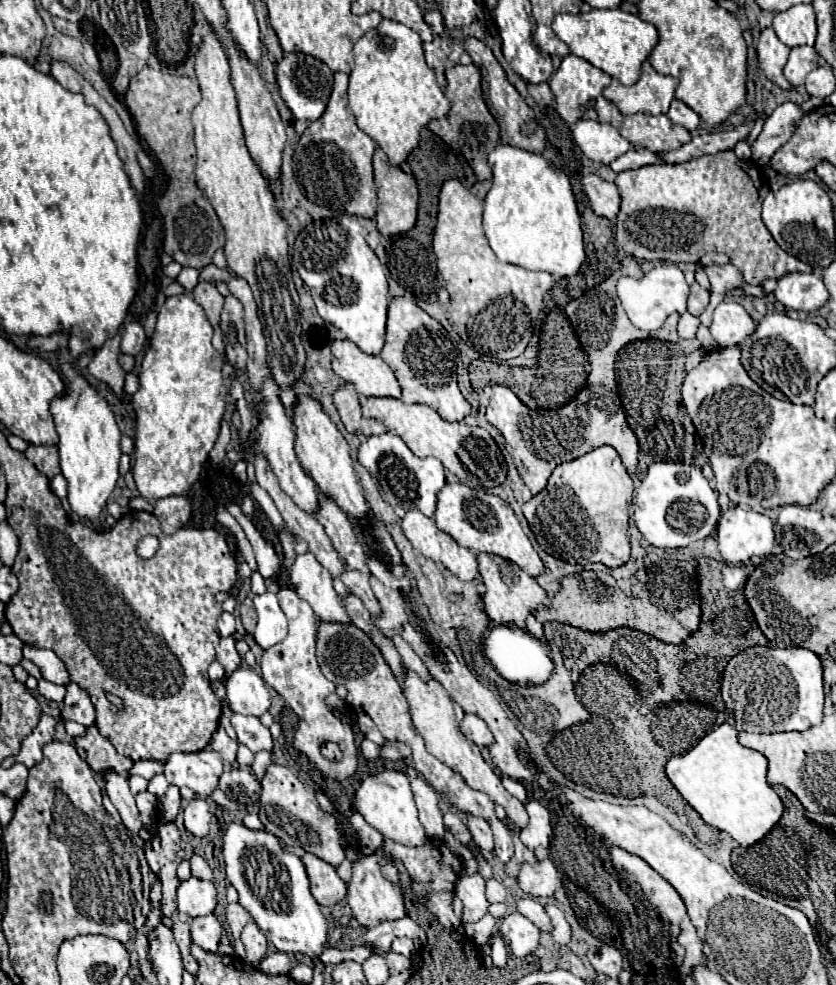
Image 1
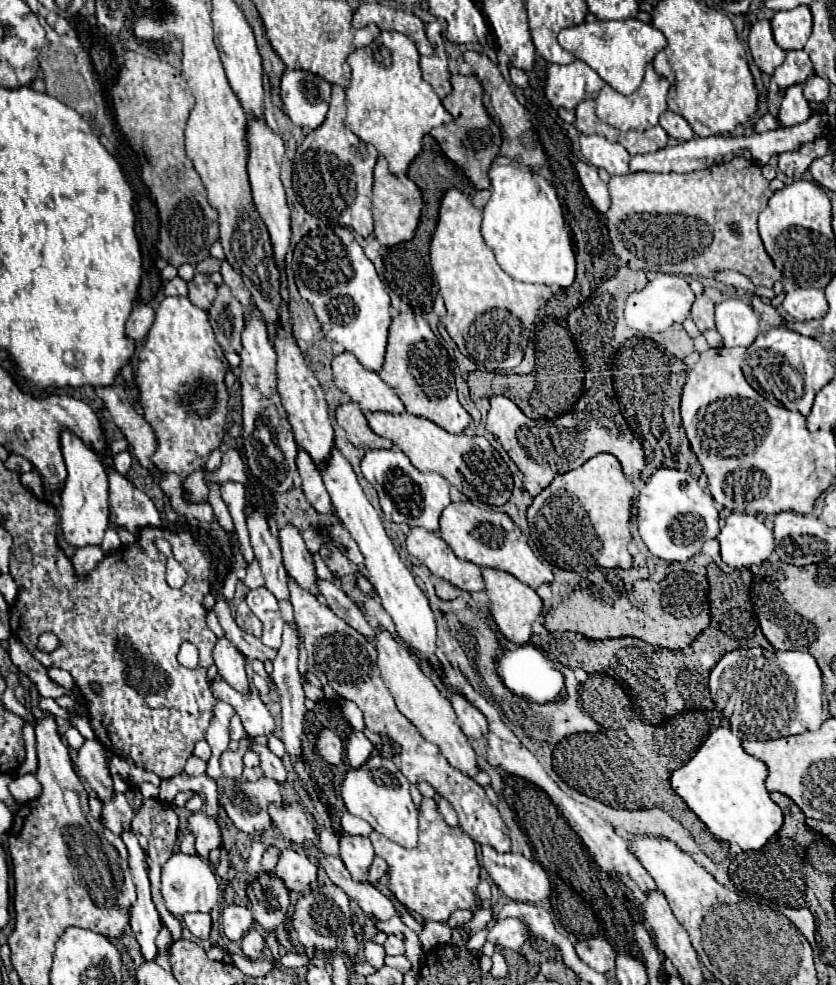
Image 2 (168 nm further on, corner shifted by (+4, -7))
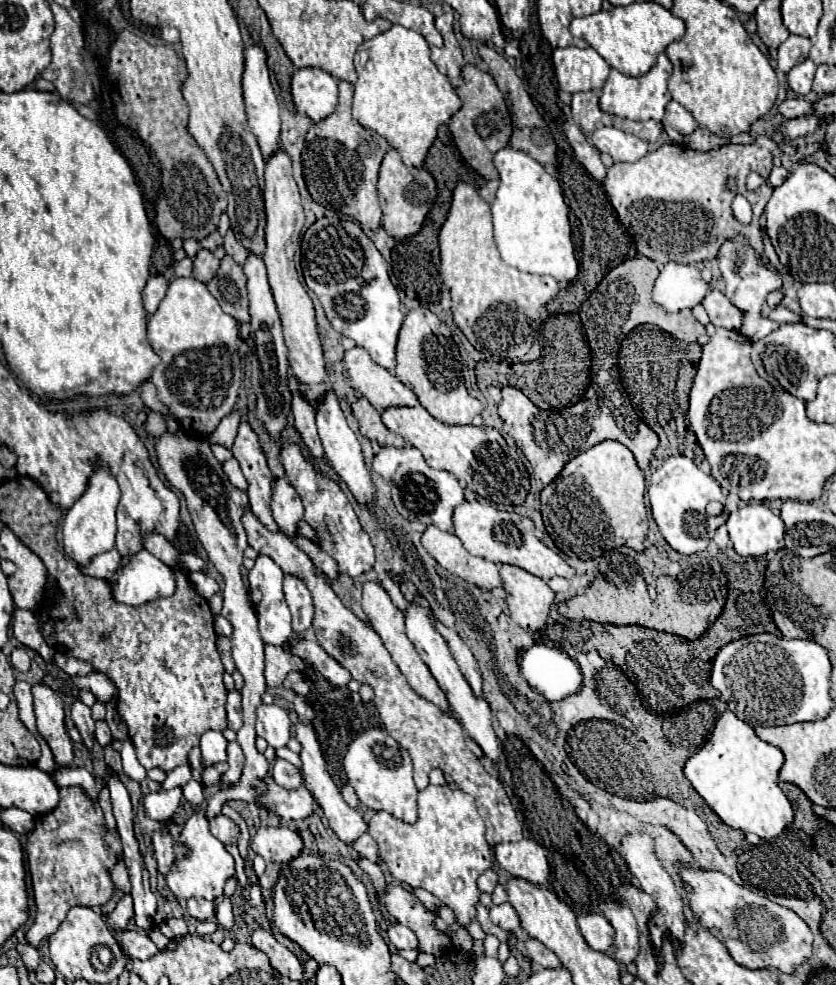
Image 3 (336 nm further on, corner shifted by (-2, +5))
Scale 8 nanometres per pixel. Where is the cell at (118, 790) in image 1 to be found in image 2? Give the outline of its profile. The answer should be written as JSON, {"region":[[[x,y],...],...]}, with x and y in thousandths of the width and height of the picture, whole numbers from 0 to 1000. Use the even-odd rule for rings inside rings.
{"region":[[[115,750],[100,752],[100,756],[93,760],[91,777],[93,777],[93,787],[103,791],[103,795],[117,805],[117,809],[122,813],[132,811],[136,803],[134,789],[124,775],[124,758]]]}

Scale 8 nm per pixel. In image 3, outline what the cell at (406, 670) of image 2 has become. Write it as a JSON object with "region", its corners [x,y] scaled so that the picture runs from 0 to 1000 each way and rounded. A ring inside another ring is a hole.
{"region":[[[450,590],[435,592],[433,618],[435,618],[435,622],[440,624],[445,639],[447,639],[447,641],[455,645],[455,649],[459,651],[464,663],[469,665],[469,671],[476,675],[476,679],[478,679],[478,681],[483,683],[483,687],[488,689],[490,697],[493,697],[502,708],[507,708],[510,712],[519,714],[524,720],[529,720],[533,726],[543,728],[543,724],[541,724],[541,720],[538,720],[538,716],[536,716],[536,712],[533,712],[531,702],[524,697],[524,693],[522,693],[522,689],[517,687],[517,683],[512,683],[512,677],[502,671],[500,663],[493,659],[493,653],[488,651],[488,647],[486,647],[486,643],[483,643],[483,624],[481,624],[481,620],[467,610],[464,602],[455,596],[455,592],[450,592]]]}

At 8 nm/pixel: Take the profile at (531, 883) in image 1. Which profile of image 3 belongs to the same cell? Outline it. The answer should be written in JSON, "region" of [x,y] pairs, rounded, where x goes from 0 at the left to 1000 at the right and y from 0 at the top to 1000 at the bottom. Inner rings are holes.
{"region":[[[624,852],[620,856],[598,856],[591,860],[593,876],[617,892],[653,901],[658,878],[651,862],[639,852]]]}

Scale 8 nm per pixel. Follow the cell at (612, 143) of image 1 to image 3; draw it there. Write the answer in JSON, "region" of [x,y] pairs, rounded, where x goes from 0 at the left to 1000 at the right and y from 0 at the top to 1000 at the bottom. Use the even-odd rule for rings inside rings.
{"region":[[[720,129],[713,131],[706,137],[711,149],[718,155],[727,155],[734,159],[734,163],[763,163],[775,155],[775,145],[766,143],[756,135],[746,135],[734,129]]]}

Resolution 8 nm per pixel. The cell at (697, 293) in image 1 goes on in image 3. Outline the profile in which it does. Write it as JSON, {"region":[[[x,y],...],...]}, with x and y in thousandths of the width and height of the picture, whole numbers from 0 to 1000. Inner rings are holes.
{"region":[[[852,293],[842,306],[840,306],[847,322],[849,322],[849,328],[854,332],[866,332],[866,334],[878,334],[883,336],[885,330],[888,330],[888,318],[885,314],[880,314],[868,302],[864,295],[859,293]]]}

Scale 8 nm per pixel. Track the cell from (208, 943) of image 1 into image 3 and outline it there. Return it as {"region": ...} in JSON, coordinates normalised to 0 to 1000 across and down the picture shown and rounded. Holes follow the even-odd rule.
{"region":[[[225,913],[222,925],[225,925],[232,933],[237,933],[237,935],[249,935],[249,933],[254,933],[254,931],[258,929],[256,917],[251,917],[251,915],[246,915],[246,913]]]}

